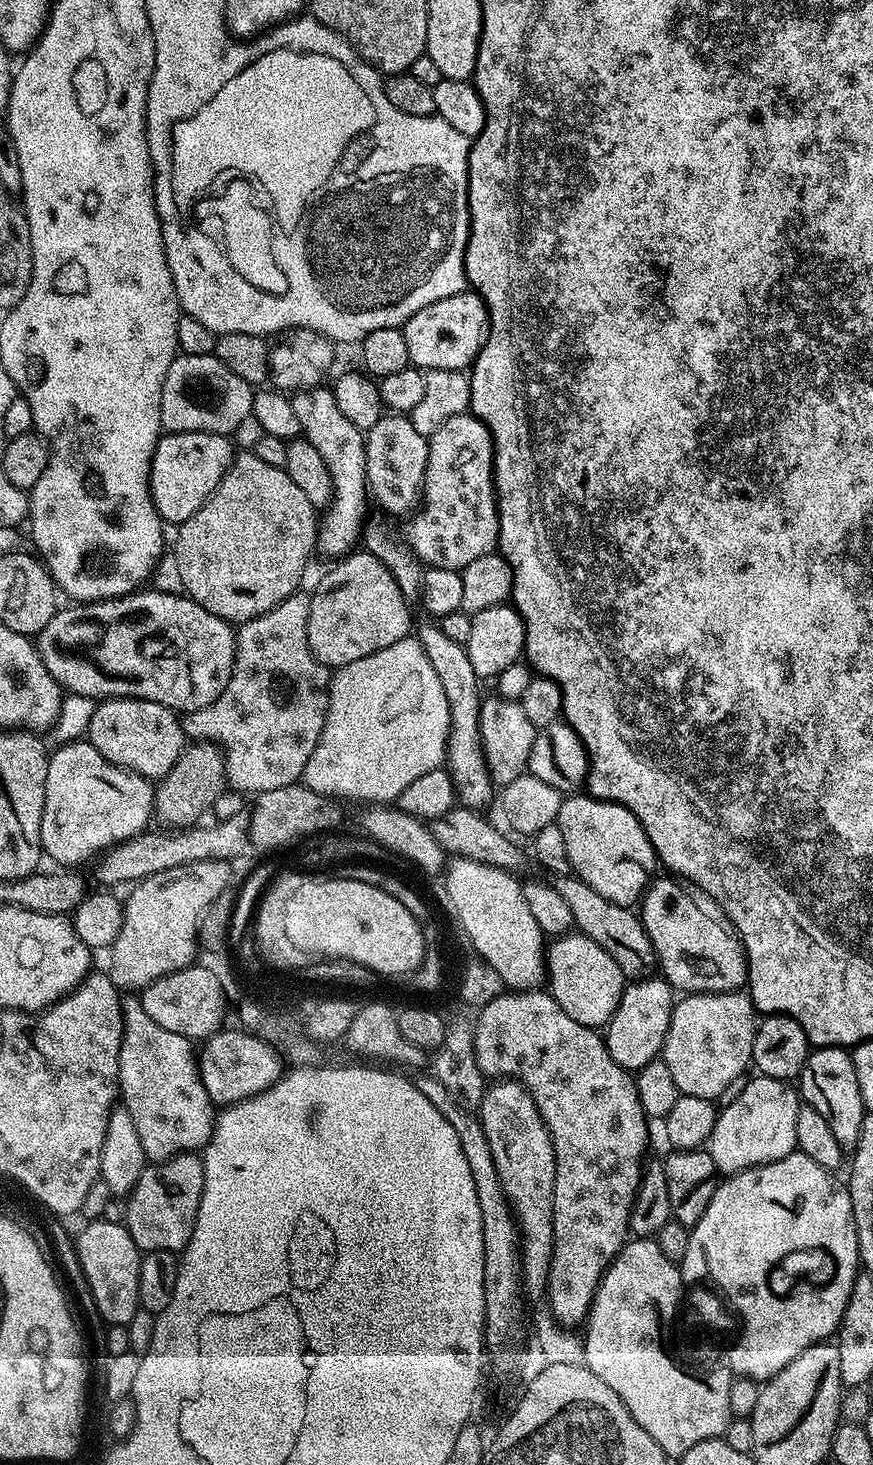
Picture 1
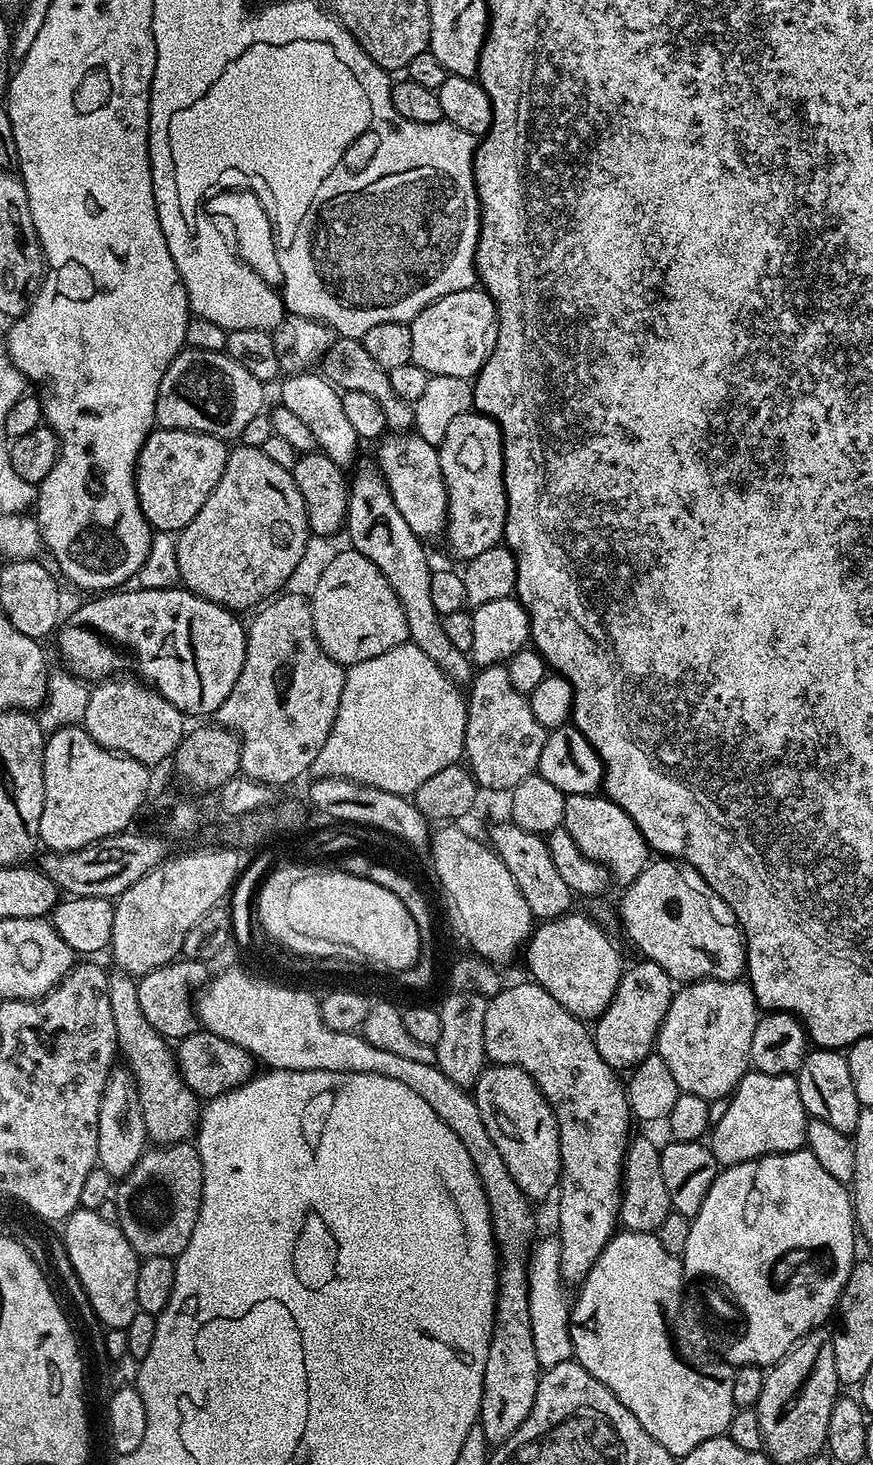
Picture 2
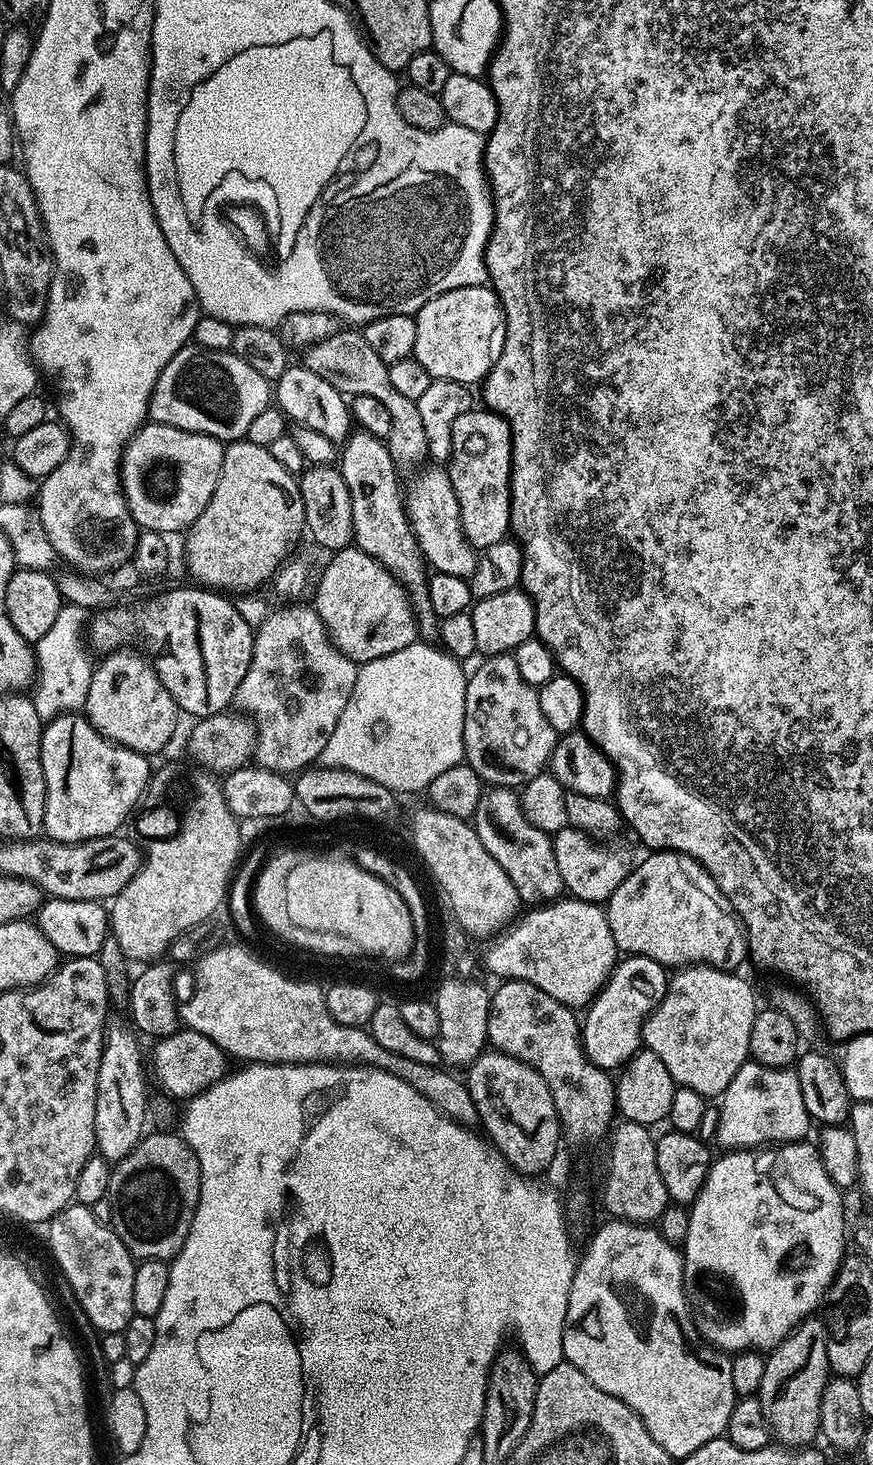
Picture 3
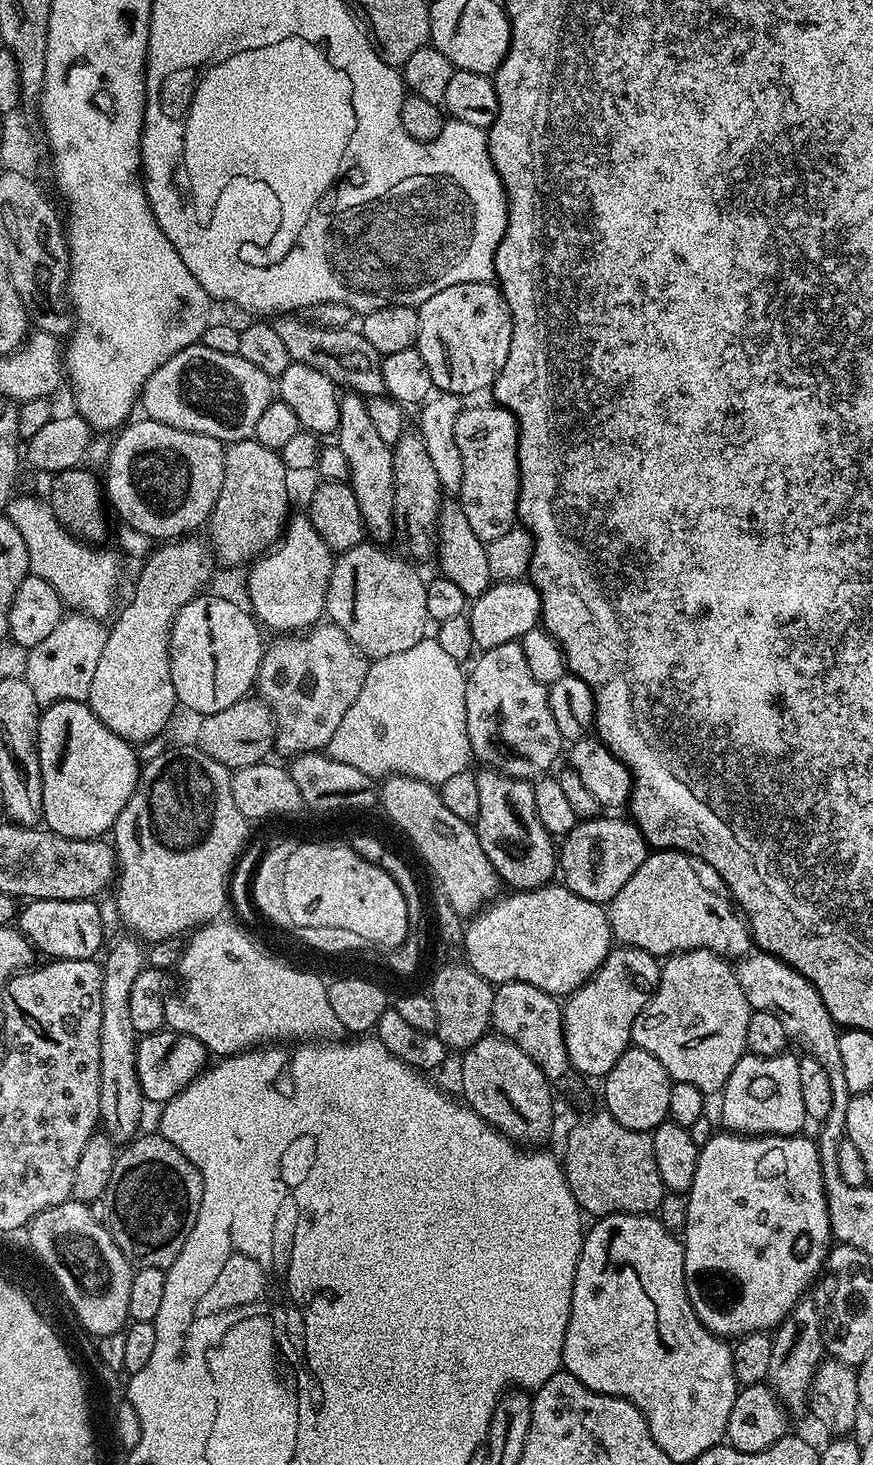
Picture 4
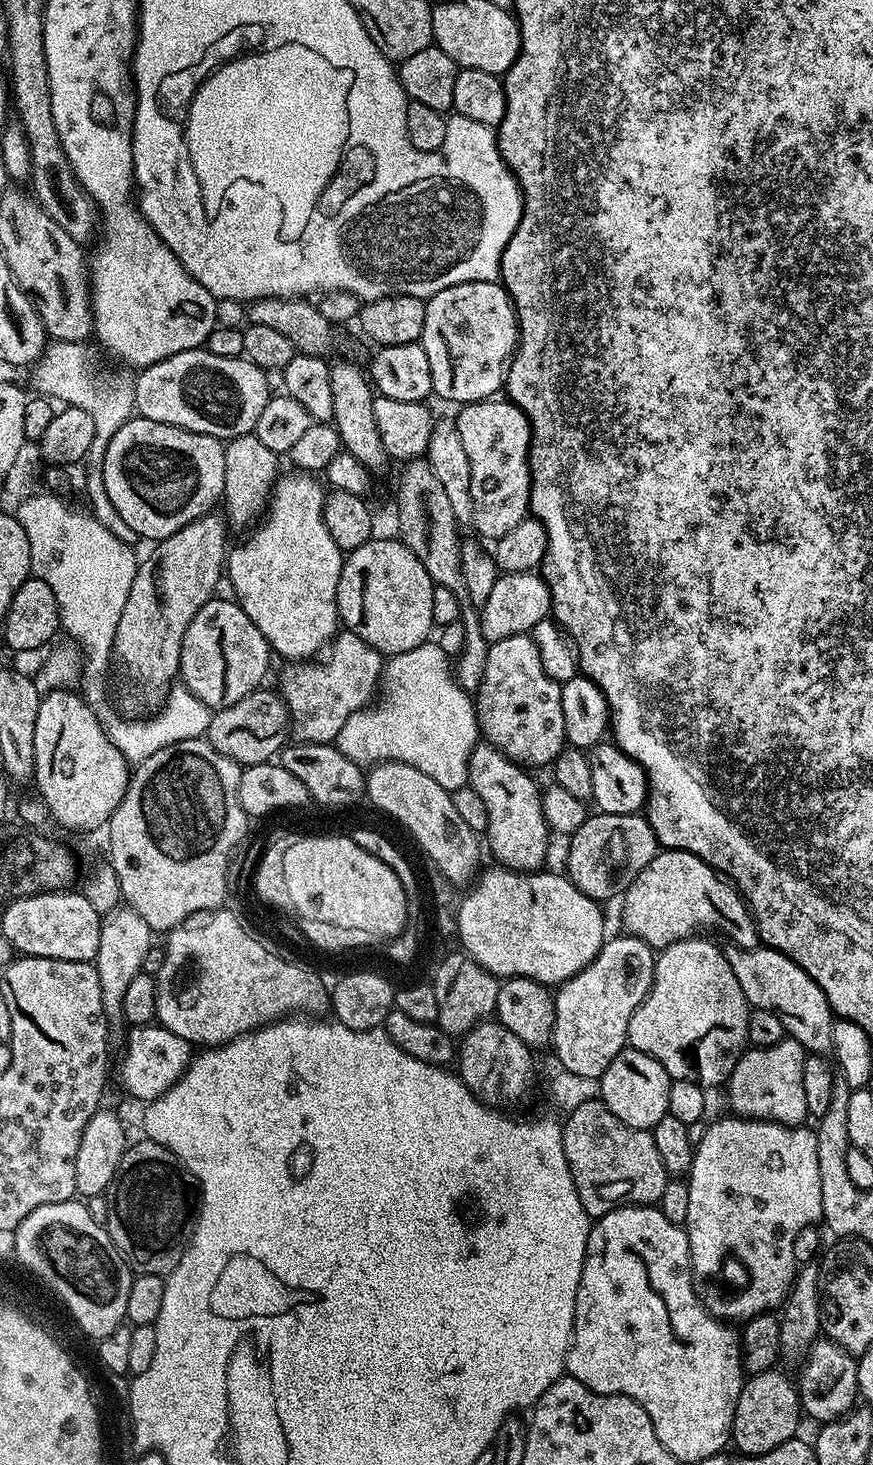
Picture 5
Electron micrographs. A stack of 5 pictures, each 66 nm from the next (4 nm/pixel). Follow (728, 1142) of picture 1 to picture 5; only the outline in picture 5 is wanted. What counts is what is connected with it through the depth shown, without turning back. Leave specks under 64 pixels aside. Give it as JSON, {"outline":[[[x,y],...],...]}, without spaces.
{"outline":[[[791,1038],[779,1040],[774,1046],[749,1047],[740,1056],[728,1079],[728,1104],[733,1113],[749,1120],[771,1120],[773,1124],[800,1126],[809,1119],[806,1093],[802,1091],[802,1066],[805,1051]]]}

